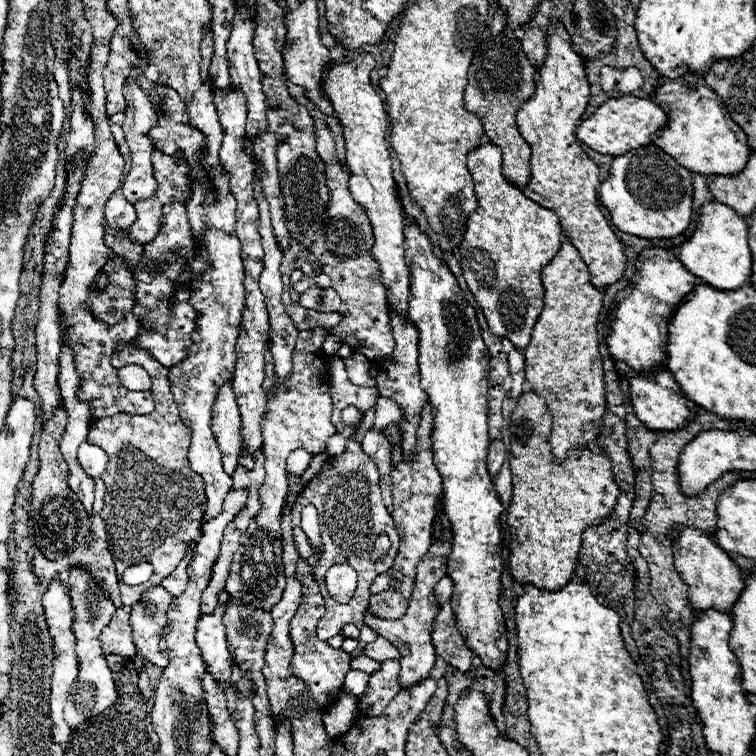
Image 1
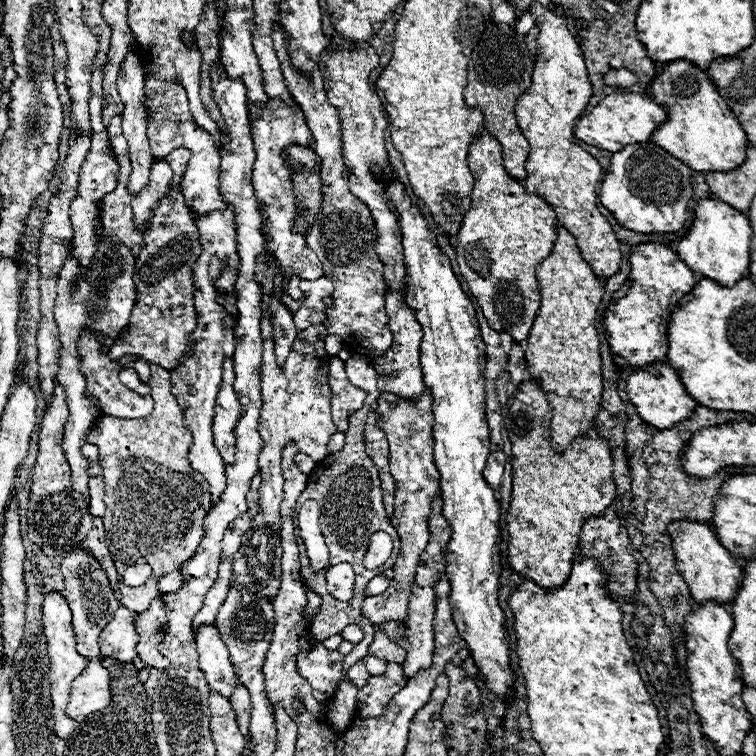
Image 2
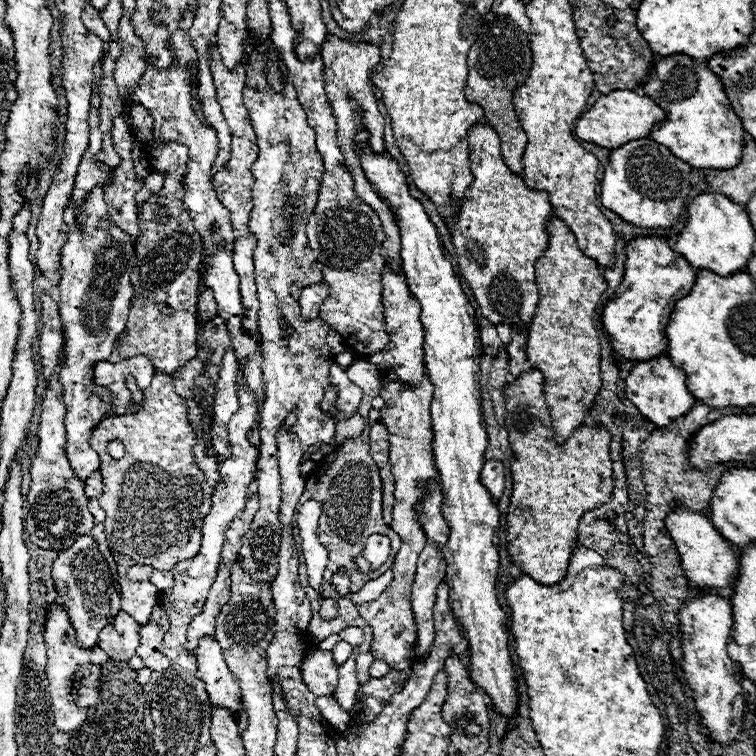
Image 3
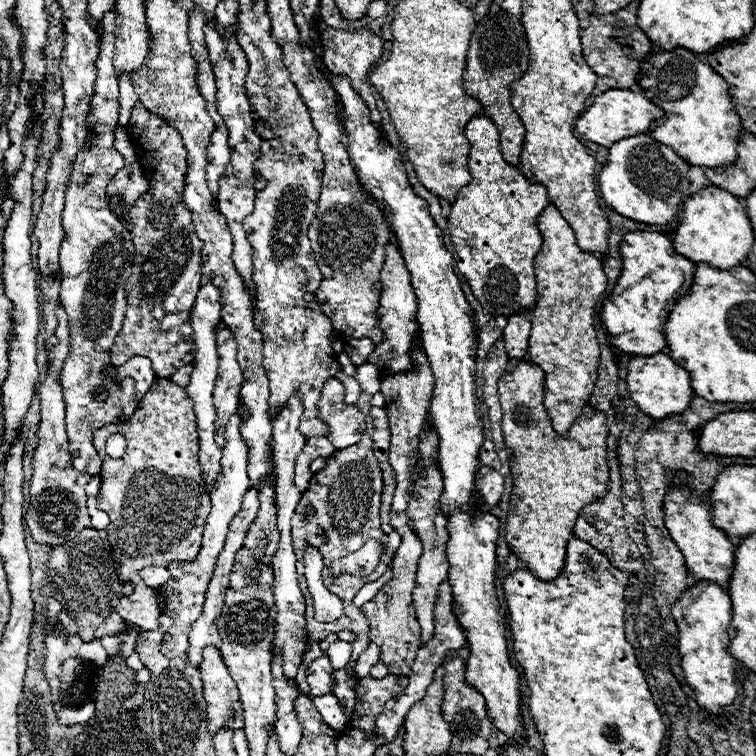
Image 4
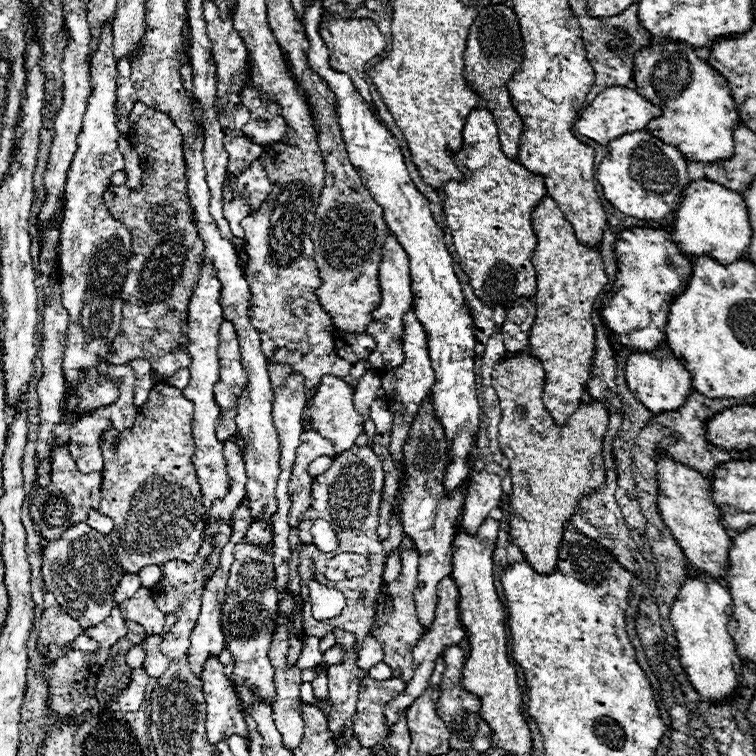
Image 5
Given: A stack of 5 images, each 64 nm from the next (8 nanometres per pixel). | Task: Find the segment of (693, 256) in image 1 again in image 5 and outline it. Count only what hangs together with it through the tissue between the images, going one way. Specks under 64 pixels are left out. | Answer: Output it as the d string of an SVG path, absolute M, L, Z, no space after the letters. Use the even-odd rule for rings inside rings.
M706 178L692 180L674 214L676 218L674 218L672 240L676 242L676 246L680 246L682 252L690 252L692 256L708 254L726 266L738 260L750 246L752 230L744 198L742 194L718 182Z

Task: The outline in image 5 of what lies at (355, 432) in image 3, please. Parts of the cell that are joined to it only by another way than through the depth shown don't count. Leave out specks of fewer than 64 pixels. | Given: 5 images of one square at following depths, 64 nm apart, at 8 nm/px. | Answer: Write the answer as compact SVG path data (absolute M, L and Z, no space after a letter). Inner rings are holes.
M324 376L320 380L320 386L316 388L312 400L308 400L308 404L304 406L304 412L302 412L302 422L304 424L310 422L316 432L320 432L324 438L332 440L336 454L342 454L344 450L352 448L358 434L364 432L364 420L354 410L352 398L354 398L354 390L350 388L348 382L344 382L336 376Z

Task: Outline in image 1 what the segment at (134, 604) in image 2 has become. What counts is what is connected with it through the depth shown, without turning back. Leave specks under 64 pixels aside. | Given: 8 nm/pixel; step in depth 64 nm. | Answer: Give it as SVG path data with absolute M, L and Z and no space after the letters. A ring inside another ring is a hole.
M126 348L112 356L112 366L122 368L126 364L138 364L150 374L150 378L152 378L150 394L156 402L156 410L148 416L116 414L116 416L100 418L90 428L88 444L96 444L108 454L108 466L102 472L102 480L106 484L106 500L104 500L104 510L100 512L100 516L106 524L106 534L108 534L108 544L110 544L108 548L110 548L112 560L116 564L116 572L122 576L122 572L128 566L134 566L140 562L150 562L154 566L154 574L146 584L128 586L128 584L120 582L120 594L122 594L124 606L134 606L134 604L142 602L144 594L152 586L158 586L168 574L172 574L172 570L184 558L190 542L200 540L200 528L202 528L202 516L204 516L204 504L206 504L206 484L200 478L200 474L192 472L188 466L188 448L190 448L192 432L180 420L178 406L170 392L168 368L160 366L154 358L150 358L146 350L134 350L134 348Z

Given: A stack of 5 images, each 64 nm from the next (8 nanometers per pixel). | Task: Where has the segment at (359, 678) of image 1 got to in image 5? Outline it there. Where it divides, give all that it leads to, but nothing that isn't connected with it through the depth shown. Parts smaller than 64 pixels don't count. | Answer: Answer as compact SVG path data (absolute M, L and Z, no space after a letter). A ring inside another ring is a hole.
M368 634L368 636L364 638L364 642L362 642L360 652L358 652L358 666L360 666L362 670L370 670L374 664L382 662L382 658L384 658L382 646L378 644L378 640L376 640L372 634Z

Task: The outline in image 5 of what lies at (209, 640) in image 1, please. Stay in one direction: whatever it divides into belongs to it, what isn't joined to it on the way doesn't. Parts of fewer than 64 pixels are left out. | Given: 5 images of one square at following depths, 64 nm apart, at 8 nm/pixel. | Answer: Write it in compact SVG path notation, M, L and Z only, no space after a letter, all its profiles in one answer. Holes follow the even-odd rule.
M210 658L204 664L200 674L204 700L206 700L206 736L210 744L218 744L220 740L230 738L232 734L242 736L250 748L250 734L244 722L244 716L238 710L238 698L230 688L224 666L220 666L218 658Z

